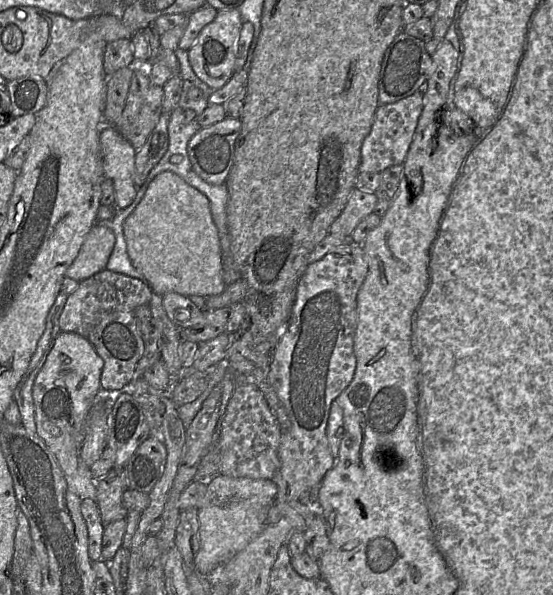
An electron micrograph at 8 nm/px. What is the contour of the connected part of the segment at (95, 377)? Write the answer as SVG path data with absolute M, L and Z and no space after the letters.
M61 332L54 339L46 360L37 374L32 396L35 407L36 434L53 453L70 491L83 501L96 500L96 480L90 467L80 457L84 442L82 423L94 396L101 389L103 359L84 337Z

